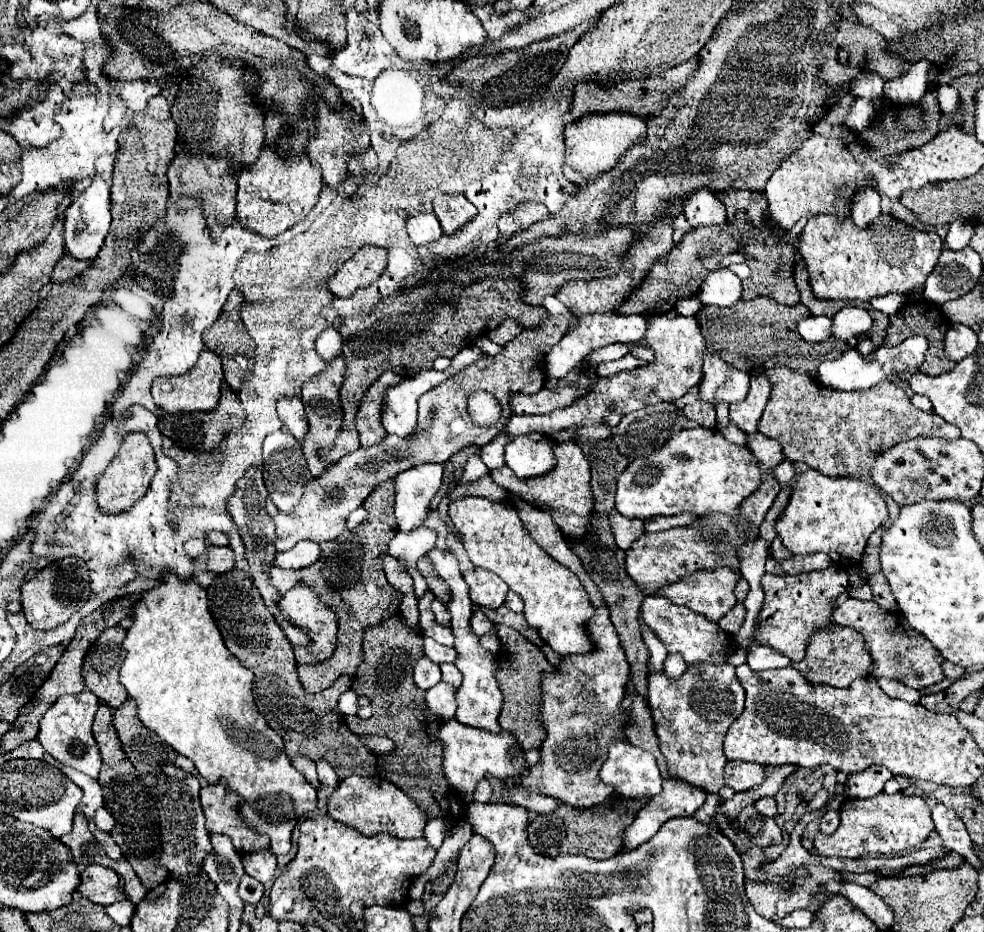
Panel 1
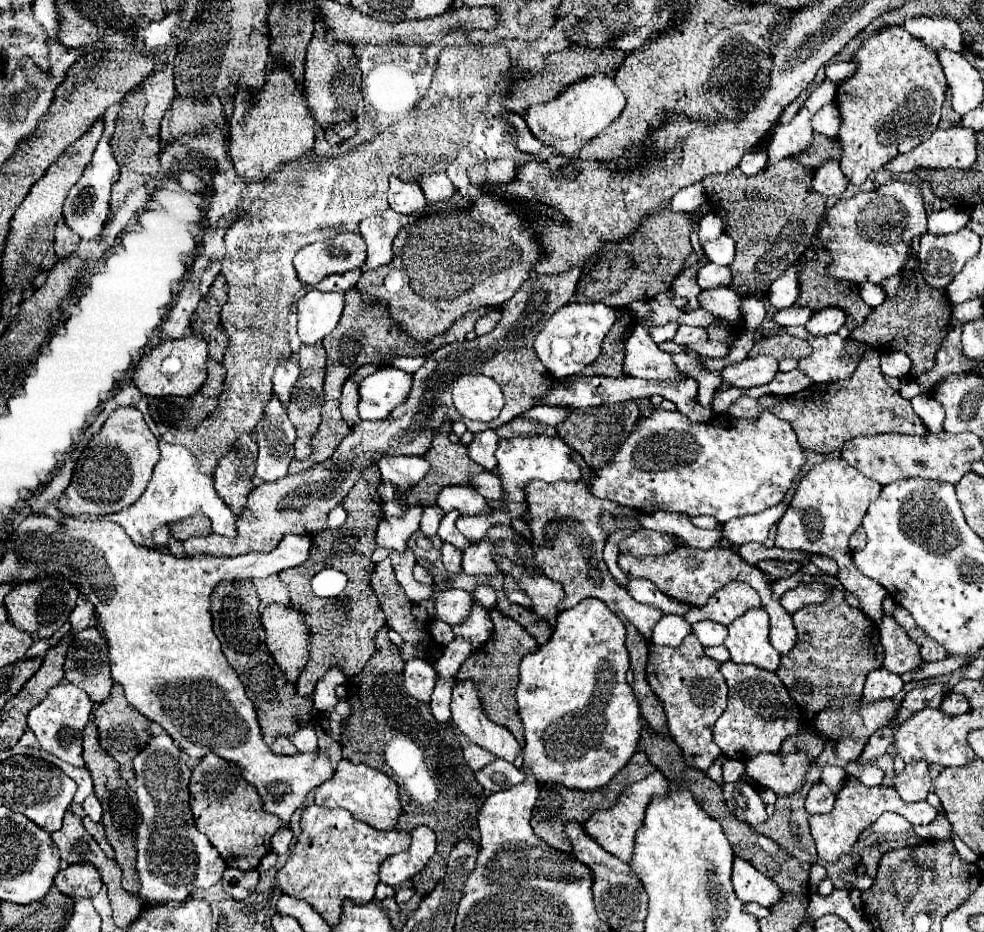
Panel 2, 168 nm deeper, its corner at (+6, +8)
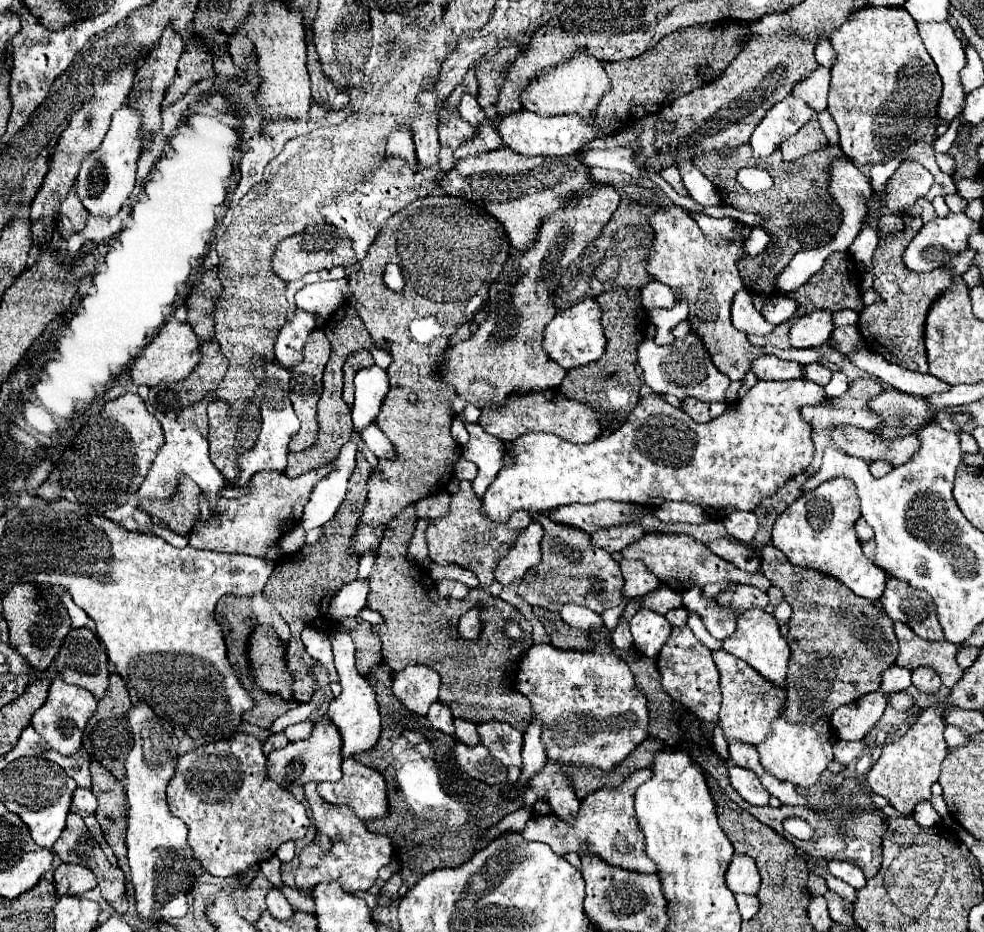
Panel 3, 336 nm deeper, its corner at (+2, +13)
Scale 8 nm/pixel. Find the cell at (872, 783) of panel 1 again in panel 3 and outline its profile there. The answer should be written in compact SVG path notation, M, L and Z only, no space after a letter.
M898 691L898 693L890 693L886 695L888 705L892 705L896 711L910 711L914 707L914 699L906 693L906 691Z

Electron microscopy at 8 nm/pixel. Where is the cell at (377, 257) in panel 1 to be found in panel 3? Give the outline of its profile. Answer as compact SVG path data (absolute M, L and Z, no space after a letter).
M310 225L306 231L298 235L286 237L282 243L278 243L278 251L274 253L272 259L272 269L274 275L278 275L282 281L294 281L304 277L310 271L322 271L322 269L332 269L332 267L352 267L356 263L356 255L352 249L350 239L338 231L332 225Z

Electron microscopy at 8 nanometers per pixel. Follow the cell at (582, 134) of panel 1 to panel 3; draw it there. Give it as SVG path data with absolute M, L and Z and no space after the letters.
M576 51L572 59L564 61L558 67L546 69L542 75L536 75L530 79L530 83L520 91L520 103L526 111L534 111L540 115L564 115L564 113L576 113L576 115L590 115L604 93L610 89L610 79L602 67L602 63L586 53Z

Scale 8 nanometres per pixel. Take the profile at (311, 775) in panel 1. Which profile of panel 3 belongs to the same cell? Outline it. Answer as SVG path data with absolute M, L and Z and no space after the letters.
M282 733L270 735L270 737L266 739L266 743L264 743L264 755L270 755L270 751L282 749L282 747L286 747L286 745L288 745L288 741L286 741L286 737L284 737Z

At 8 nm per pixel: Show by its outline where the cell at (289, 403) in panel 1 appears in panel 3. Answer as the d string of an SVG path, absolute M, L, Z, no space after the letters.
M296 309L294 317L280 327L274 343L274 355L282 367L292 367L294 363L302 361L302 347L308 335L316 329L316 323L316 315Z

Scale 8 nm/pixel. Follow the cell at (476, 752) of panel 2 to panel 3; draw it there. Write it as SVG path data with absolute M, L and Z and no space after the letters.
M454 719L454 727L456 727L456 737L466 743L466 745L478 745L480 737L476 733L476 723L468 721L468 719Z

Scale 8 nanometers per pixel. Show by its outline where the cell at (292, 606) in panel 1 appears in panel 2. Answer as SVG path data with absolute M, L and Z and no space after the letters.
M270 604L262 612L262 626L266 628L266 648L274 656L276 664L284 670L284 676L288 682L296 682L302 668L306 666L310 658L310 630L306 628L306 616L302 616L302 610L292 608L294 604Z

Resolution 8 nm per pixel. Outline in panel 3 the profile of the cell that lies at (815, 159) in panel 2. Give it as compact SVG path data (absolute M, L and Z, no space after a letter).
M814 117L814 119L808 119L794 135L786 137L780 143L780 149L788 161L794 161L802 155L808 155L812 151L822 149L824 143L826 143L826 135L822 133L818 119Z

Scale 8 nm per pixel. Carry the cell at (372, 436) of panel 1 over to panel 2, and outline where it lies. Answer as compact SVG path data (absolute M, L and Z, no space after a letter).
M368 364L368 366L362 366L358 368L358 372L354 372L344 388L342 388L342 398L340 398L340 410L342 410L342 418L346 420L346 424L350 428L354 428L356 424L360 424L360 416L358 416L358 384L362 382L362 378L374 374L378 370L378 366L374 364Z

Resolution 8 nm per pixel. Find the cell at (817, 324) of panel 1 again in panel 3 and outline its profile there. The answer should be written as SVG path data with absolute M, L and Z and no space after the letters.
M772 295L770 301L764 305L762 309L762 317L768 321L768 323L784 323L784 321L790 321L796 313L796 307L798 303L790 297L784 297L784 295Z

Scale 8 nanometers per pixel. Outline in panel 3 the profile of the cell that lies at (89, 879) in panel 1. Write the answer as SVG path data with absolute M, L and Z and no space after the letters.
M60 865L54 869L56 895L82 895L96 887L96 877L82 865Z

